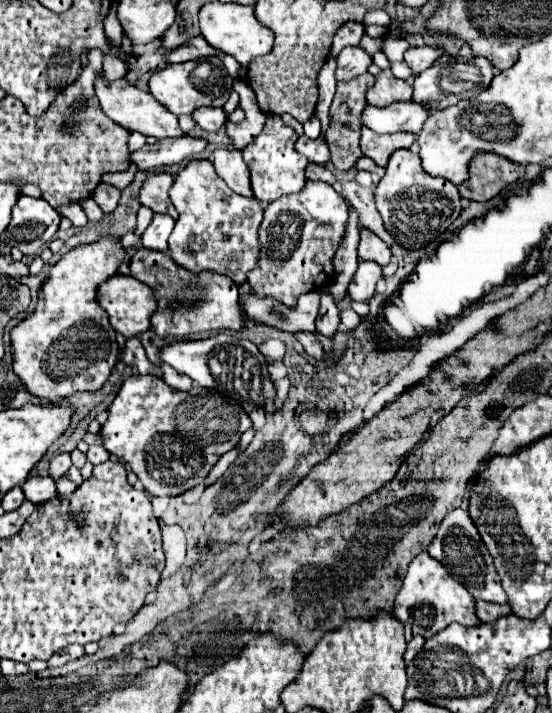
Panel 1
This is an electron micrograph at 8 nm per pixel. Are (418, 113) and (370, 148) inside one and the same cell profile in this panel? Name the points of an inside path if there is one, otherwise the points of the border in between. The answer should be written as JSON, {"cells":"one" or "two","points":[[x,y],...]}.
{"cells":"two","points":[[363,127],[369,128],[370,130],[377,132],[378,134],[395,134],[407,132],[410,134],[417,135]]}

